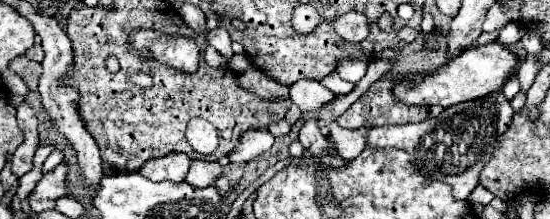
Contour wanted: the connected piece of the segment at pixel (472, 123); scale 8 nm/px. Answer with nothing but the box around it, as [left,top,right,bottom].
[411,90,513,200]

